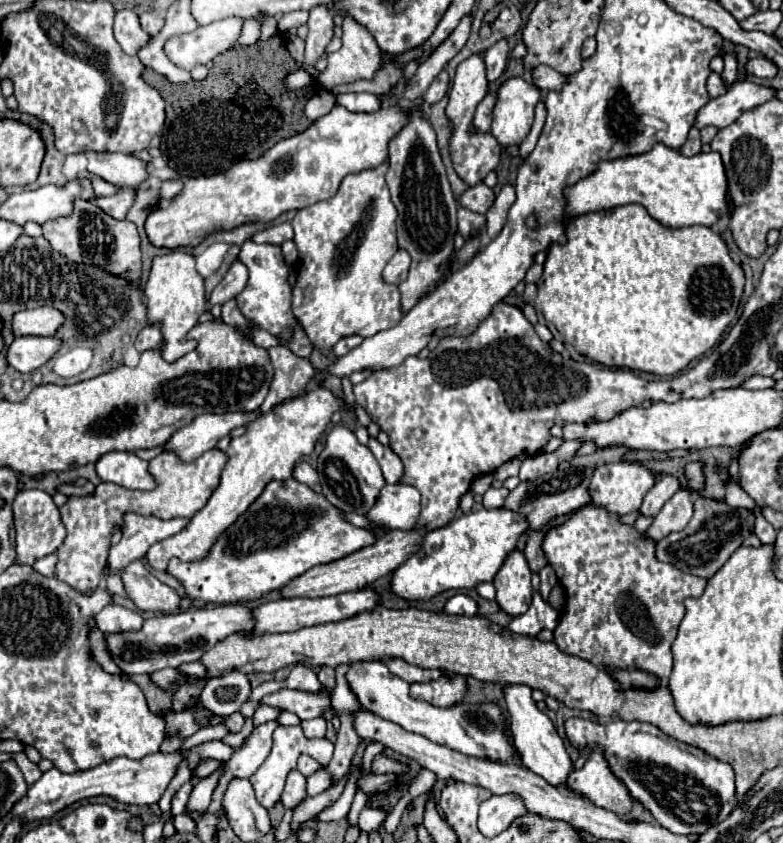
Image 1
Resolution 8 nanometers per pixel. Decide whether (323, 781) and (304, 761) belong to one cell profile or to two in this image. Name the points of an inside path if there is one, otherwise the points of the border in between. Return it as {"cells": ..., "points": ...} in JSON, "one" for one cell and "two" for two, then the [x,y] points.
{"cells":"two","points":[[306,778],[309,777],[309,775],[312,775],[315,771],[317,771],[317,769],[320,769],[322,766]]}

